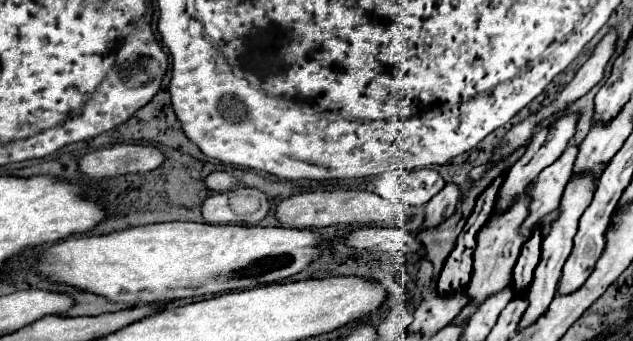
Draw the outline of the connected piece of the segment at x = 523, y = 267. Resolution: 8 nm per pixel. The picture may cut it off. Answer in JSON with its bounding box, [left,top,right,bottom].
[512,230,542,292]

